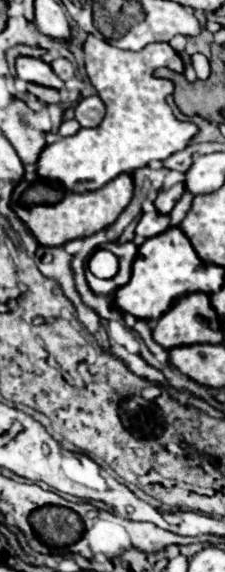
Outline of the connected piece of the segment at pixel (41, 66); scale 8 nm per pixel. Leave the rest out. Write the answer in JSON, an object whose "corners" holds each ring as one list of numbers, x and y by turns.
{"corners":[[20,57,16,61,16,73,24,81,30,81,30,83,36,83,36,85,44,85,44,87,52,87,52,89,58,89,58,91,64,89,62,79,42,59]]}

